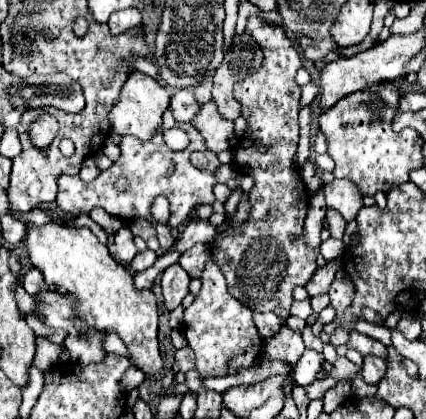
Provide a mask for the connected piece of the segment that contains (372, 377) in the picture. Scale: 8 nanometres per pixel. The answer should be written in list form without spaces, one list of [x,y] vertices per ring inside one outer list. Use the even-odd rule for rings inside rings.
[[[364,356],[364,364],[362,364],[362,378],[368,384],[378,384],[380,378],[384,378],[386,374],[386,362],[382,358],[376,356]]]

